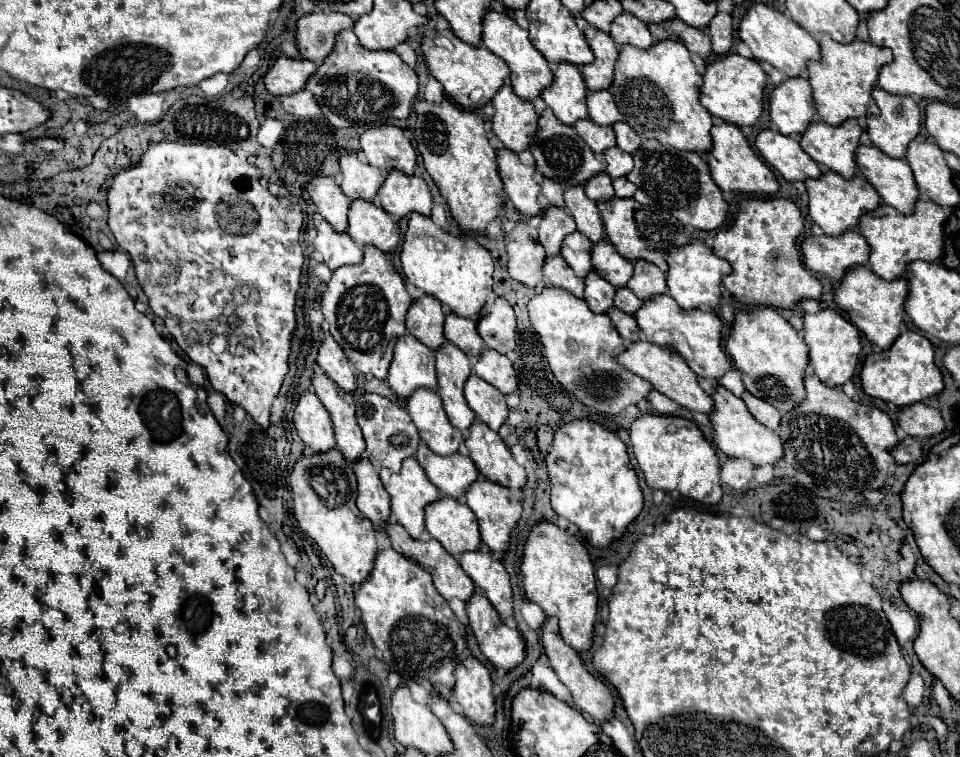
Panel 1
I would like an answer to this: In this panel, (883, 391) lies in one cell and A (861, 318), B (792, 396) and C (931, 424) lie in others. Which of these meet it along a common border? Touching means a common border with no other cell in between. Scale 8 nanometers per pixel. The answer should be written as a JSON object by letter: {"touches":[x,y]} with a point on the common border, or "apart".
{"A":{"touches":[892,343]},"B":"apart","C":{"touches":[910,403]}}

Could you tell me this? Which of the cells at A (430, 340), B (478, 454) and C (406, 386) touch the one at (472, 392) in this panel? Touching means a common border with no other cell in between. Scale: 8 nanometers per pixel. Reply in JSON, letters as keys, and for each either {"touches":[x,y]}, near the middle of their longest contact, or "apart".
{"A":"apart","B":{"touches":[487,425]},"C":"apart"}

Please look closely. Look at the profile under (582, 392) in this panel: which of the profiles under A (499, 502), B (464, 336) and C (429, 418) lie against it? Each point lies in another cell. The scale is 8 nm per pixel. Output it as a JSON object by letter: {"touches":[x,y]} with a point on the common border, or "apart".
{"A":"apart","B":"apart","C":"apart"}

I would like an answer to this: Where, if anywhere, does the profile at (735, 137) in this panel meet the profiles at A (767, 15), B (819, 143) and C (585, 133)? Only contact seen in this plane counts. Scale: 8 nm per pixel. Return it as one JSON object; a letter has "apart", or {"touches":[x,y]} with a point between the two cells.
{"A":"apart","B":"apart","C":"apart"}

